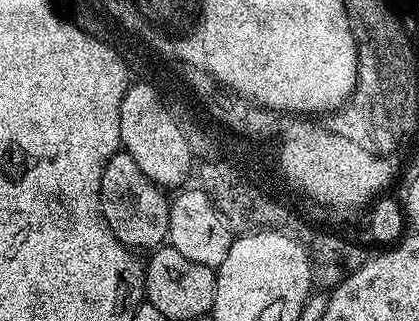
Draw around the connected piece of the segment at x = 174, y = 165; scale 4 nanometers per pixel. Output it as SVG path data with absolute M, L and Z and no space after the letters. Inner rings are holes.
M130 83L123 94L119 110L121 148L129 152L131 158L135 158L135 162L139 162L139 170L143 170L143 174L147 174L151 182L166 190L180 189L188 181L185 179L189 176L189 167L193 168L195 164L187 138L184 137L179 121L172 117L158 90L150 83L138 83Z

